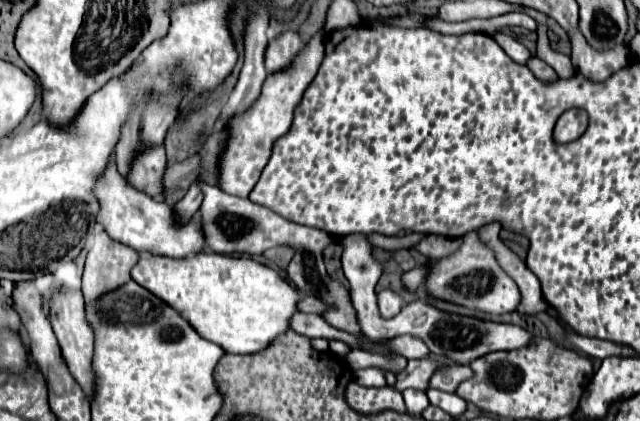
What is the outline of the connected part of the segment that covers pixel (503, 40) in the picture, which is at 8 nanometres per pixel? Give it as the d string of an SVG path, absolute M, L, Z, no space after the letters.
M497 31L497 33L493 33L493 37L495 37L495 41L517 61L517 63L527 63L527 59L531 57L531 53L525 49L525 45L521 45L519 41L515 41L513 37L509 37L509 35L505 35L505 33L501 33L501 31Z

